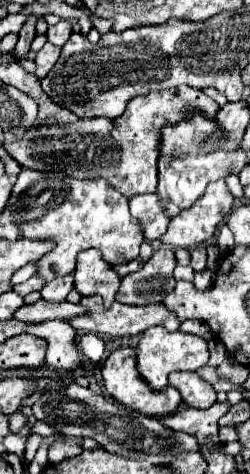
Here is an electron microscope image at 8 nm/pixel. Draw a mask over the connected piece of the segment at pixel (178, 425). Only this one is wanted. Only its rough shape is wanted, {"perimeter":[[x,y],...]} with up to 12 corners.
{"perimeter":[[230,402],[186,408],[162,418],[172,430],[196,436],[200,452],[218,444],[218,420]]}

